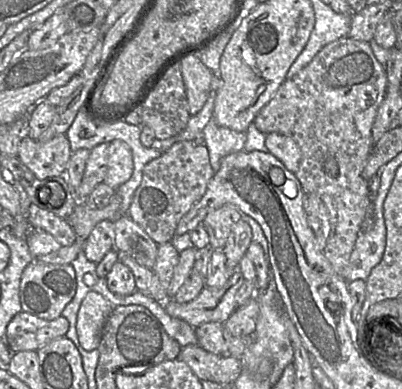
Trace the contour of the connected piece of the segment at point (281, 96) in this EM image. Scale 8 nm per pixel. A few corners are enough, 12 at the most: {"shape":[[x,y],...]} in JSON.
{"shape":[[345,36],[254,120],[299,145],[295,177],[330,211],[347,281],[385,99],[371,41]]}

